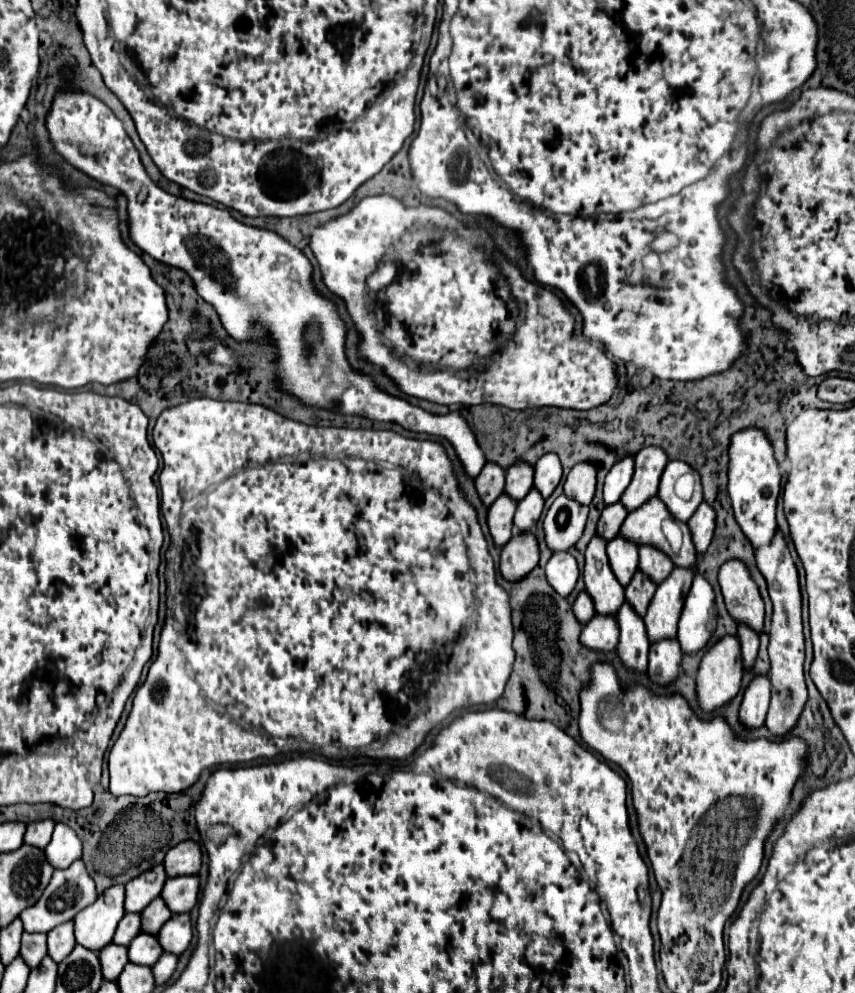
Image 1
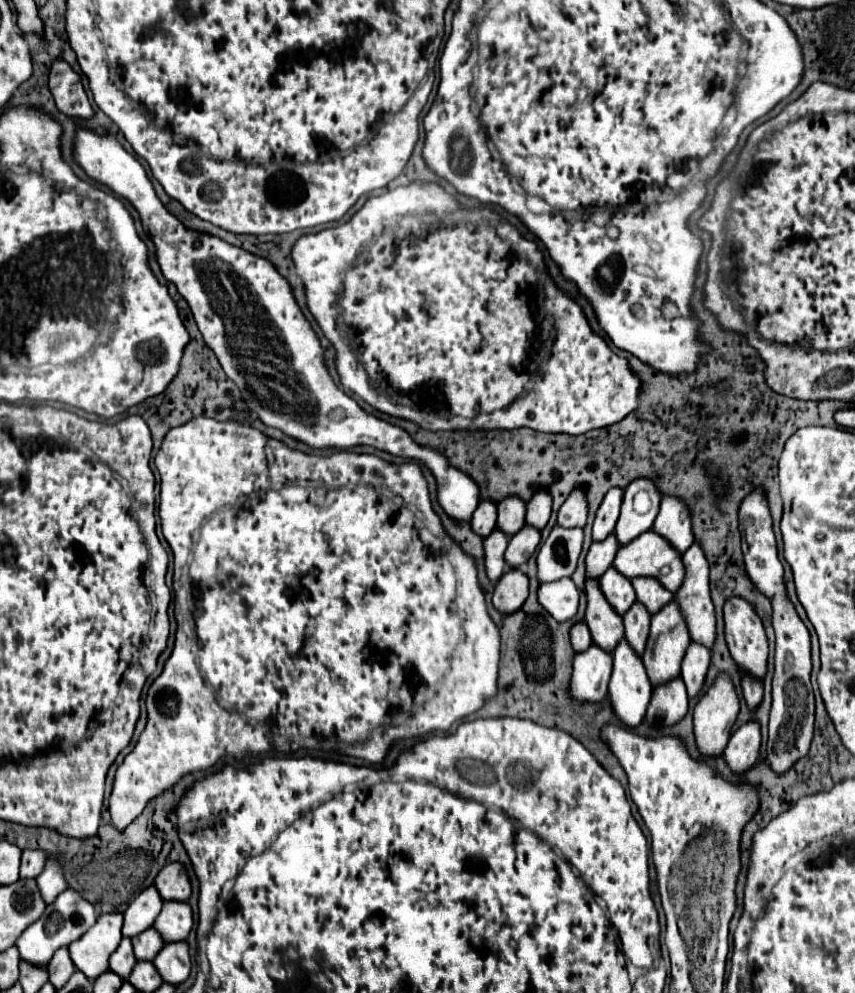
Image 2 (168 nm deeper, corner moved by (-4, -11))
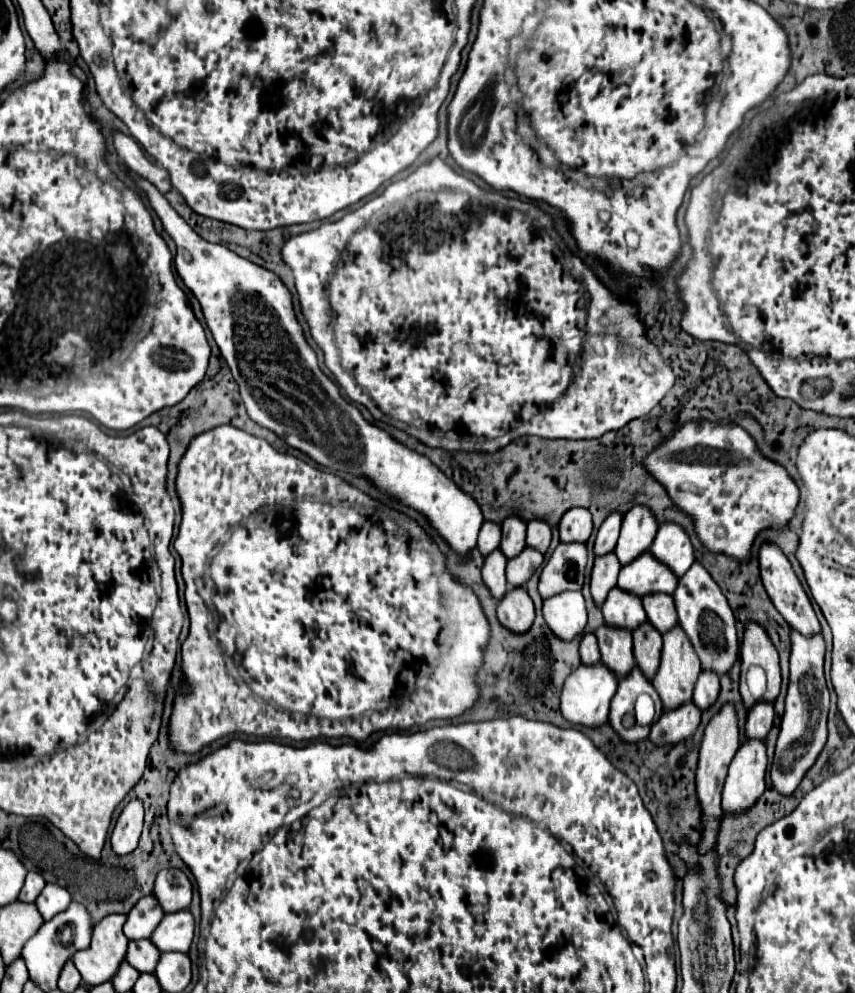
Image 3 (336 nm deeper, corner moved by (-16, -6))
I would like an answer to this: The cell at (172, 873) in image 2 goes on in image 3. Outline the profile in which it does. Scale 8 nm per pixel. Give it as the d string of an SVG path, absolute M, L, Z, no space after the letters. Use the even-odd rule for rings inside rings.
M166 868L158 872L154 896L158 898L164 912L186 910L192 900L192 882L178 868Z

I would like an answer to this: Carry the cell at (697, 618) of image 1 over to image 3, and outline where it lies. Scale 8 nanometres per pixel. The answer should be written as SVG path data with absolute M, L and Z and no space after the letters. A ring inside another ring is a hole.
M708 670L700 672L700 678L694 686L694 704L700 710L706 710L708 706L714 704L714 700L718 698L720 692L720 682L718 682L718 674L708 674Z

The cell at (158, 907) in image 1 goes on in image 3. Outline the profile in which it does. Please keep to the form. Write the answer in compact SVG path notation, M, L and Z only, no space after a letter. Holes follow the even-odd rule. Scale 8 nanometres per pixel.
M136 940L128 944L126 960L140 972L154 972L158 958L160 958L160 950L156 950L150 940Z

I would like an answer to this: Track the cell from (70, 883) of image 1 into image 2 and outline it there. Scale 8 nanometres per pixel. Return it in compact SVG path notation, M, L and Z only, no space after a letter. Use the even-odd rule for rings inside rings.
M64 891L58 895L56 903L52 907L46 907L46 911L42 913L42 917L32 923L16 941L16 947L20 951L20 959L34 965L34 967L46 967L52 959L52 955L60 949L60 947L68 947L70 943L78 941L98 919L98 913L94 911L92 903L88 903L86 899L80 899L80 895L76 895L76 891Z

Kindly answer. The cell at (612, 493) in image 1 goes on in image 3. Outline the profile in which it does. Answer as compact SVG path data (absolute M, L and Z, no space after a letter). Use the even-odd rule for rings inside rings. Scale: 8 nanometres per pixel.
M610 514L604 524L598 530L596 536L596 544L594 544L594 554L608 554L614 550L616 540L618 540L618 532L620 532L620 522L622 522L622 514Z

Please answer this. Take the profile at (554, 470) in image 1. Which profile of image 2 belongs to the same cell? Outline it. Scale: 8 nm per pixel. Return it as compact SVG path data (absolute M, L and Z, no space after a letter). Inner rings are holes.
M538 491L526 505L526 525L542 531L550 519L550 511L552 511L552 497L546 491Z

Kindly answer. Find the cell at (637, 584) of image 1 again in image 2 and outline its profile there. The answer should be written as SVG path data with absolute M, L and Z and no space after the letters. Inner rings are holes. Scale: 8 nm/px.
M634 603L628 613L622 617L624 629L626 629L626 641L634 649L636 655L644 653L646 639L648 639L648 629L650 629L650 617L648 611L640 607L640 603Z

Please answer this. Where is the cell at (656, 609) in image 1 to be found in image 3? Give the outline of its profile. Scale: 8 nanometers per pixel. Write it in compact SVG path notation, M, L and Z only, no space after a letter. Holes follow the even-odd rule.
M680 624L668 630L668 634L662 638L662 660L652 684L662 698L664 710L672 710L692 698L692 690L702 666L700 658L696 658L696 652L692 650L692 644L688 642L688 636L684 630L680 630Z

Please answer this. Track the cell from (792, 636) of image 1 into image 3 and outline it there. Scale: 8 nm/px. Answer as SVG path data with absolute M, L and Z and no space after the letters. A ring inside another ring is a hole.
M790 630L792 654L790 654L790 682L786 694L786 712L782 716L776 754L772 762L772 784L780 794L792 794L810 766L816 762L818 754L826 744L826 716L830 706L830 696L824 678L824 638L804 638Z

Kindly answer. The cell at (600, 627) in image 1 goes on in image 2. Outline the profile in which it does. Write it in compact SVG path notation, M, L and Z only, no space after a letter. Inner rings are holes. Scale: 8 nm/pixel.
M590 647L574 657L568 695L580 703L602 703L608 697L610 673L612 655L600 651L600 647Z

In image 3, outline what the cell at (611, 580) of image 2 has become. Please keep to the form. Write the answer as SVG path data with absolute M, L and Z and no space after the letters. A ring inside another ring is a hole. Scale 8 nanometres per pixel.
M618 586L608 592L602 614L606 624L628 630L634 630L638 624L646 622L642 598L636 598L636 594L624 594L624 590L620 590Z

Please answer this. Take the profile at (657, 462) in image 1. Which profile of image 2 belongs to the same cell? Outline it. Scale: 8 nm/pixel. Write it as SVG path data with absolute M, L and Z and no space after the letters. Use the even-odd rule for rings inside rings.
M638 479L638 481L632 481L626 491L624 491L624 499L622 499L622 509L620 509L620 519L616 523L616 529L614 529L614 535L616 535L616 541L618 545L628 545L632 539L636 539L638 535L646 533L656 515L658 515L658 507L660 507L660 493L656 491L656 485L650 481L650 479ZM638 491L646 491L650 501L652 501L652 507L640 515L634 511L634 497Z

